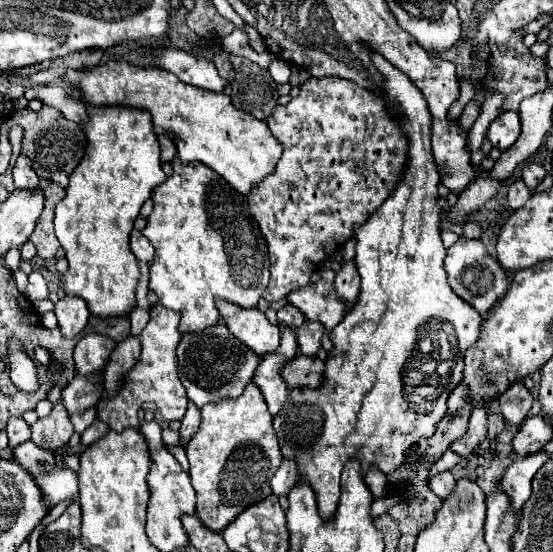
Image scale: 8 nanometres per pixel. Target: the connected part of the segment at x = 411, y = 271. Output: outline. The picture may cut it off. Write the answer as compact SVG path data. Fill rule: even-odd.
M374 54L372 56L372 62L376 64L376 68L384 74L386 78L386 84L384 84L384 100L386 100L386 108L390 108L390 112L402 122L402 128L406 132L406 136L410 138L410 160L408 160L408 168L402 176L402 180L398 182L398 188L394 188L394 192L388 196L388 200L376 210L372 212L370 220L364 222L364 226L356 228L356 266L358 266L358 272L360 272L360 278L362 278L362 288L360 288L360 296L358 296L358 302L352 306L352 310L344 316L344 320L330 332L330 340L334 342L334 348L328 352L328 360L326 360L326 374L324 374L324 384L318 388L318 390L310 390L310 388L294 388L288 402L284 404L284 408L280 410L278 416L274 416L274 430L276 430L276 436L278 436L278 442L280 442L280 450L286 458L292 458L298 462L298 474L300 474L300 480L308 480L308 484L314 488L316 492L316 498L318 498L318 510L324 518L330 518L336 510L336 504L338 504L338 498L340 498L340 472L346 464L346 460L350 460L352 456L360 460L362 464L362 476L368 472L370 466L378 466L384 474L390 472L390 470L396 470L402 462L404 462L404 452L416 444L420 438L426 438L426 436L432 436L430 432L434 430L436 422L440 420L440 416L446 414L446 402L448 402L448 396L450 392L462 382L462 370L464 370L464 352L468 348L472 348L476 344L476 340L480 338L480 324L482 324L482 316L464 300L460 300L452 288L448 286L446 282L446 272L444 272L444 254L446 254L446 248L442 246L442 240L440 240L440 220L442 220L442 208L438 206L438 192L436 192L436 186L440 182L440 172L436 168L436 162L434 162L434 154L432 154L432 146L430 146L430 140L432 140L432 114L430 110L426 108L426 102L420 94L420 90L408 80L408 76L404 76L396 66L388 64L380 54ZM444 338L450 338L450 356L444 358Z

